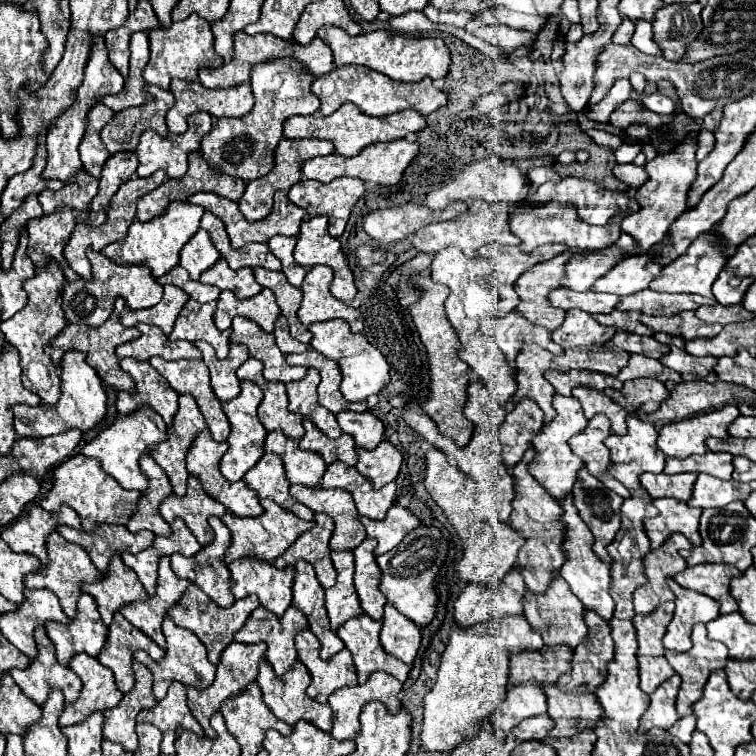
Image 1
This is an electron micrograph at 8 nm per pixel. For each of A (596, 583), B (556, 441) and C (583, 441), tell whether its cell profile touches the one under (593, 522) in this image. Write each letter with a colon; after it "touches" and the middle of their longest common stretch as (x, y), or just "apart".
A: touches (589, 532)
B: touches (576, 480)
C: touches (591, 473)

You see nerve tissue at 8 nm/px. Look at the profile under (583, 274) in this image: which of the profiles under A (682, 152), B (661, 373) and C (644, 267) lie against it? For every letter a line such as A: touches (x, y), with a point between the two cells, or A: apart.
A: touches (634, 241)
B: apart
C: touches (608, 271)

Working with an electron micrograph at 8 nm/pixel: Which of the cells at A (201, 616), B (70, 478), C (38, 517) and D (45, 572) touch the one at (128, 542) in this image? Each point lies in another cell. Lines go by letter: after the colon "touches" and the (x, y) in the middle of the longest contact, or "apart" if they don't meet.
A: apart
B: touches (100, 524)
C: touches (67, 525)
D: touches (82, 547)

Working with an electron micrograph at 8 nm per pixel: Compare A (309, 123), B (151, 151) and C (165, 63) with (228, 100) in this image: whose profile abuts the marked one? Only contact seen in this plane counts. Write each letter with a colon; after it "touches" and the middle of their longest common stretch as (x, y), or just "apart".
A: apart
B: touches (187, 121)
C: touches (180, 79)

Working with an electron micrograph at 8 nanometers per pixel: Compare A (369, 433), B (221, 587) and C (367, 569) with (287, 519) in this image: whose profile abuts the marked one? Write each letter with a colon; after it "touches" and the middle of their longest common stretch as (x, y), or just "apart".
A: apart
B: touches (230, 540)
C: apart

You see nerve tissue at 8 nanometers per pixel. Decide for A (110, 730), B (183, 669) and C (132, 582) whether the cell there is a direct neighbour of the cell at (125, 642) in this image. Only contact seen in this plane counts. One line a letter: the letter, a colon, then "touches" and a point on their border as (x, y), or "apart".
A: touches (133, 677)
B: touches (148, 654)
C: touches (112, 617)

